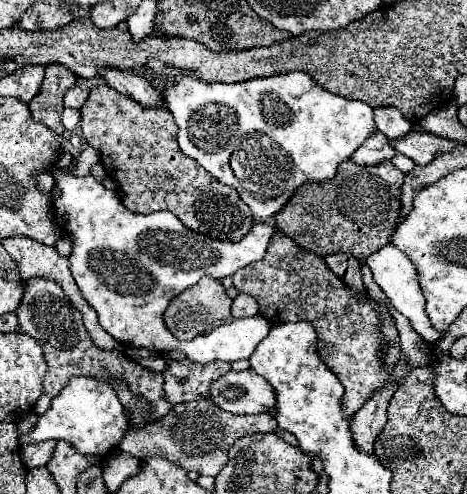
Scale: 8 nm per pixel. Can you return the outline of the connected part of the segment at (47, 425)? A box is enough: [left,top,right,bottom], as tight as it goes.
[19,377,129,455]

